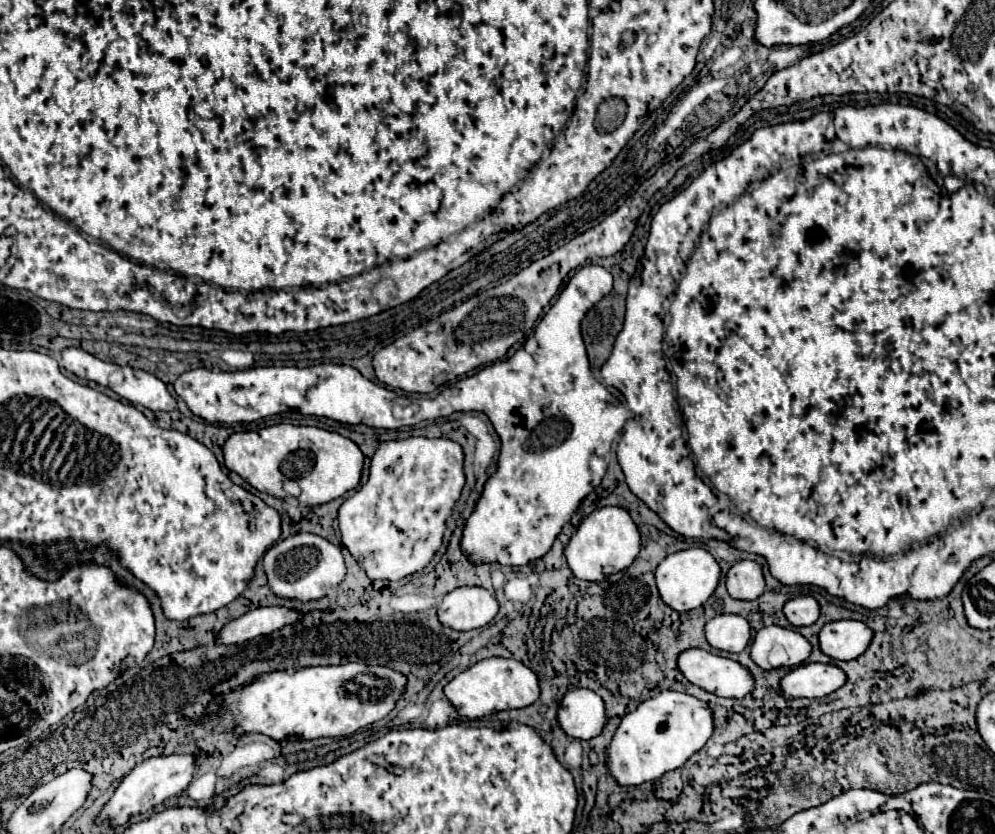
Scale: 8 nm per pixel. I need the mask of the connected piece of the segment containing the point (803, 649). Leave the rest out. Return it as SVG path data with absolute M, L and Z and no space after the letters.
M778 625L764 627L756 633L750 657L760 669L794 667L808 659L810 643L798 633Z

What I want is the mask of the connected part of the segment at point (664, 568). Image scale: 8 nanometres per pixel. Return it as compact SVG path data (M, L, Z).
M700 547L686 549L686 551L676 551L668 555L658 567L656 567L656 587L660 591L662 601L672 607L678 613L690 611L700 607L716 589L718 577L720 577L720 567L714 561L714 557Z

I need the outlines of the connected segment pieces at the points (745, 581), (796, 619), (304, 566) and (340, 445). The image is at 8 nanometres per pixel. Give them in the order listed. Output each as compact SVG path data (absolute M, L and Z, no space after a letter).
M738 561L726 575L726 589L730 597L754 601L764 593L762 567L756 561Z
M796 597L784 605L784 615L794 627L812 625L820 617L820 609L814 597Z
M296 533L282 543L270 547L262 559L268 585L274 595L298 601L316 601L328 595L328 591L342 583L346 575L344 559L338 547L312 533Z
M272 425L260 431L244 431L230 435L224 445L224 463L230 471L246 479L254 489L272 497L284 497L282 483L288 479L288 475L284 473L282 465L288 463L294 469L294 465L302 463L302 469L296 467L292 473L292 477L298 475L296 481L302 487L300 503L308 507L318 507L342 497L344 493L360 485L364 455L354 441L332 431L324 431L318 427Z

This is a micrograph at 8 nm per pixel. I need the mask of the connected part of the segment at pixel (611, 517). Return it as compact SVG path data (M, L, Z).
M602 507L592 511L576 527L564 549L564 557L568 561L568 567L578 579L602 581L602 577L626 569L636 559L638 551L640 551L640 533L628 511L622 507Z

